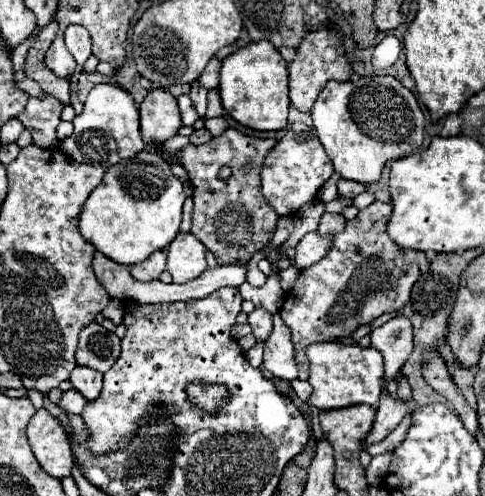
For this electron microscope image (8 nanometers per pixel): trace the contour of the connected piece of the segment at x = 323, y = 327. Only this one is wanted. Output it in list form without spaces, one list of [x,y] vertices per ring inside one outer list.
[[[373,201],[361,209],[357,217],[347,221],[345,229],[333,237],[327,255],[319,263],[299,271],[293,289],[285,295],[279,315],[291,329],[299,379],[309,377],[305,351],[311,343],[349,337],[359,325],[367,325],[383,313],[399,311],[409,301],[413,283],[427,271],[429,261],[425,253],[413,249],[403,251],[387,235],[385,225],[391,209],[391,203],[381,201]]]

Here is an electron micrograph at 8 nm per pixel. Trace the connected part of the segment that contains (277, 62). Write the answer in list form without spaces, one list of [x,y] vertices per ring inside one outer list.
[[[269,41],[249,43],[247,47],[223,59],[219,95],[225,113],[229,113],[241,125],[257,131],[285,129],[289,111],[289,85],[285,59]]]

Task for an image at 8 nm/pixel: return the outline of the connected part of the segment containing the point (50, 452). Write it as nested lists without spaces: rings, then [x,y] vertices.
[[[39,409],[29,421],[27,437],[43,471],[57,479],[63,479],[71,473],[73,455],[67,433],[57,417],[53,417],[47,409]]]

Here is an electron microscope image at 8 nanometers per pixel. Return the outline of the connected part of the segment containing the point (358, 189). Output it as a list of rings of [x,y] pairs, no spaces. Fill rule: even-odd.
[[[339,179],[339,181],[337,181],[337,189],[339,189],[339,193],[341,193],[341,195],[345,195],[345,197],[353,199],[355,195],[359,195],[359,193],[363,193],[363,191],[365,191],[365,185],[363,185],[363,183],[357,183],[357,181]]]

